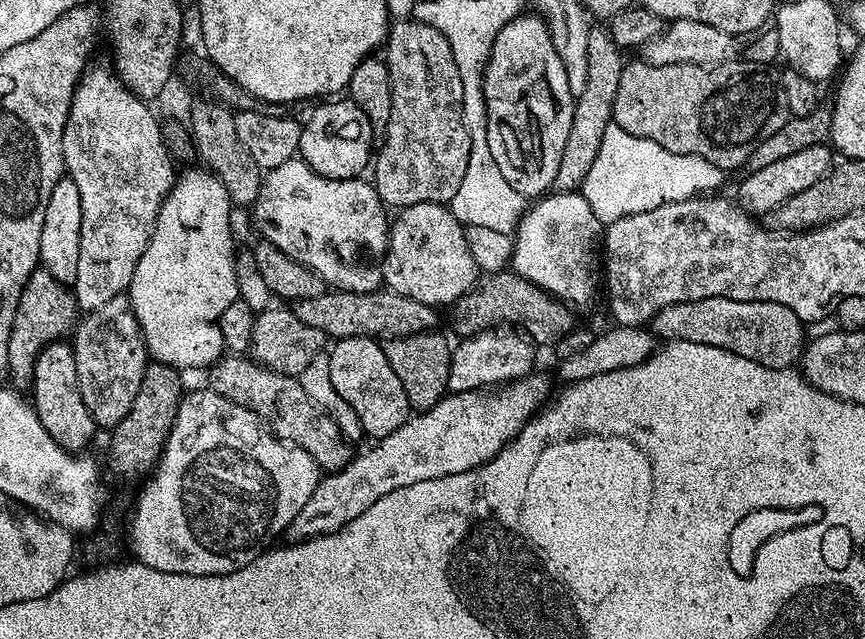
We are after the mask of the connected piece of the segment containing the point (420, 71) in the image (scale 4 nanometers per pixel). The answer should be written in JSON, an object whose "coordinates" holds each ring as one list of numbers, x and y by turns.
{"coordinates":[[415,18,397,19,395,23,388,29,388,38,386,41,386,49,388,48,388,56,386,55,386,63,388,73,390,74,390,94,392,95,392,105,390,106,390,122,386,126,386,130,382,133,384,145,379,148,374,156,374,168,376,166,376,180,374,179,374,187,376,193,380,195,380,200,385,206,392,210,409,208,415,204,422,202,430,202,431,204,447,205,454,198,454,194,458,194,458,186,462,186,462,178,466,174,466,162,470,162,470,134,466,130,466,122,462,114,462,77,458,75,458,65,454,62,454,50,450,50,450,42,446,42,446,38,438,30,434,30,434,26,426,26,426,22]]}

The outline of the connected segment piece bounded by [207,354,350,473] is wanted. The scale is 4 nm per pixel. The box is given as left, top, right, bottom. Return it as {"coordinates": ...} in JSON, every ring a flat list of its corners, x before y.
{"coordinates":[[244,354,221,355,211,365,208,374,208,380,212,383,209,384,211,391,258,414,276,437,306,450,306,454,310,454,310,458,314,458,316,465,325,473,336,472,347,466,350,459,349,445,342,439,339,426,320,411,314,402,308,400,306,390,302,390,297,377,270,370]]}

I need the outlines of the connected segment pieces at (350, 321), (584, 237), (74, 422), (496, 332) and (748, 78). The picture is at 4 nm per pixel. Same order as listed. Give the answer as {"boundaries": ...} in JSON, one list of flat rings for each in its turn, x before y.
{"boundaries":[[[326,290,314,298,302,298,291,305,292,313,306,326,318,330,333,341,355,336,391,338,409,336,419,332,430,332,437,327,437,309,431,304,423,304,414,298,406,298,391,290,374,292,341,292]],[[580,190,545,194,533,204,516,225,511,271,573,310,586,307,596,296,596,280,598,284,597,245,602,240,599,218]],[[57,342,47,344,38,354,34,362,34,374,30,385,30,403,36,409,36,417,46,426,50,438,58,446,73,454,80,454,98,432,98,425,86,410,86,402,82,402,82,390,78,386,78,370,74,362,74,350,71,343]],[[515,327,485,328,482,332,463,337,459,343,460,345,457,343,452,350,447,389,449,393,503,386,533,371,532,363,536,360,537,349,532,341]],[[636,58,636,61,625,63,622,70,622,79,618,82,618,95,614,98,614,110,612,111,612,123,618,125,626,134,641,136,647,140,654,141,658,146,670,150,674,154,694,154,714,162,714,166,725,170,736,168,747,161,749,154,755,150,757,142,769,138,776,130,782,128,783,124,789,120,790,113,786,106,786,94,780,88,780,81,775,75,768,73,767,67,759,64,748,63,743,58,728,60,725,64,667,64,658,66,657,64,647,64,642,58]]]}

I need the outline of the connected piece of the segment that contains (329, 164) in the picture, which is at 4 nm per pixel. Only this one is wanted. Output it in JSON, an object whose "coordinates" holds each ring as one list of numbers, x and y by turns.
{"coordinates":[[340,99,344,100,321,103,324,105,318,107,308,120,305,119,300,131,299,157,316,173,330,180,355,179,372,160,374,133,368,116,351,99]]}

